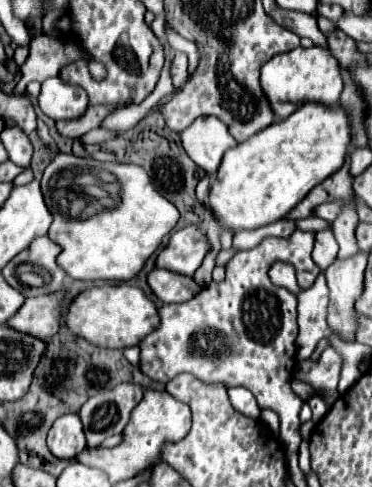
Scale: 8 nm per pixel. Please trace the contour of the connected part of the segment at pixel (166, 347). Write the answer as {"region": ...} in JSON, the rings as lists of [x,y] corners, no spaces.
{"region":[[[295,231],[289,239],[279,239],[279,237],[265,237],[255,249],[241,251],[237,257],[233,257],[227,263],[227,275],[221,283],[211,281],[197,297],[185,303],[171,303],[163,305],[159,309],[161,313],[161,325],[157,331],[153,331],[145,341],[139,343],[141,347],[141,359],[139,359],[139,369],[151,377],[153,381],[159,383],[169,383],[175,375],[181,373],[191,373],[199,381],[207,385],[225,385],[227,389],[231,387],[247,387],[261,409],[271,409],[279,415],[281,421],[281,441],[285,443],[287,451],[295,453],[299,449],[299,443],[303,441],[301,437],[301,421],[299,421],[299,411],[303,401],[293,393],[291,389],[291,373],[295,367],[295,339],[297,339],[297,295],[287,291],[285,287],[277,287],[269,279],[269,269],[275,261],[283,261],[295,267],[297,283],[301,291],[309,289],[319,275],[321,269],[311,259],[311,249],[313,249],[313,233],[303,233]]]}

